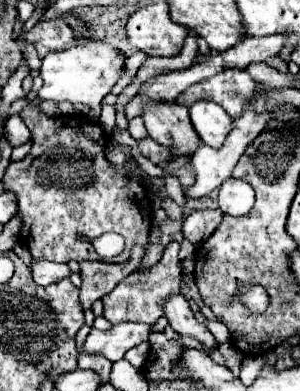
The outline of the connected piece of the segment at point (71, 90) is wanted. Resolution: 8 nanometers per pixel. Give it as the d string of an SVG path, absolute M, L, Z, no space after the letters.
M86 41L74 47L66 47L60 51L52 51L42 59L40 77L44 85L38 93L42 101L70 101L70 103L86 103L90 107L98 107L100 101L112 91L116 81L122 75L126 55L104 41Z

